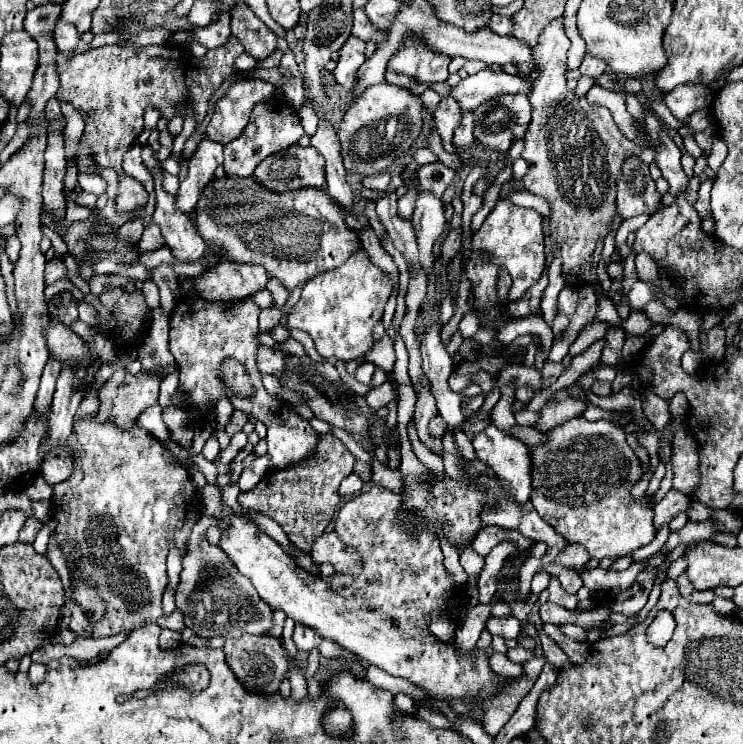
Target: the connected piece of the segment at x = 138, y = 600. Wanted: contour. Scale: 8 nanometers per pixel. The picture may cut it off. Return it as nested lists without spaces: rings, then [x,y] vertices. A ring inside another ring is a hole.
[[[96,413],[94,417],[76,421],[64,447],[74,457],[74,479],[68,481],[68,501],[62,501],[62,507],[54,507],[54,517],[58,519],[54,535],[64,555],[72,551],[72,541],[80,543],[82,561],[72,569],[72,575],[76,579],[92,581],[98,587],[98,595],[108,603],[106,615],[94,625],[94,637],[112,637],[120,631],[144,627],[162,617],[162,593],[168,583],[168,541],[174,541],[184,551],[192,525],[202,515],[196,487],[190,481],[188,471],[164,443],[138,425],[128,429],[118,427],[112,419],[100,421]]]

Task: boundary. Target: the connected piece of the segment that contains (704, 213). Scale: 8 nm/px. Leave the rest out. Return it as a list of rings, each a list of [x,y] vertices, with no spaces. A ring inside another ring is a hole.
[[[708,179],[708,181],[702,183],[704,183],[704,191],[698,191],[698,199],[696,199],[694,207],[696,207],[696,213],[700,215],[700,219],[708,219],[708,217],[712,217],[712,209],[710,209],[710,203],[708,203],[712,181]]]

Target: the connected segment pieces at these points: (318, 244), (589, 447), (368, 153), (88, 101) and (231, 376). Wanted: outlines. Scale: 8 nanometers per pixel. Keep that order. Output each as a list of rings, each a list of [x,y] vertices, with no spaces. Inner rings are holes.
[[[222,177],[204,189],[196,205],[198,233],[208,247],[218,247],[230,261],[254,263],[266,267],[272,277],[278,277],[286,289],[312,279],[318,273],[330,271],[342,265],[352,251],[360,249],[356,231],[350,231],[344,223],[342,207],[324,189],[298,189],[288,193],[272,193],[258,185],[254,177]]]
[[[574,417],[564,425],[550,429],[548,441],[544,445],[532,447],[532,505],[538,515],[552,525],[566,541],[578,543],[588,549],[594,559],[616,559],[630,555],[632,551],[648,545],[654,539],[654,507],[648,499],[634,501],[630,489],[638,483],[642,475],[642,463],[626,443],[626,433],[620,425],[612,421],[588,421],[584,417]]]
[[[380,83],[368,87],[362,97],[346,111],[338,129],[342,145],[344,167],[350,175],[378,175],[394,165],[394,161],[406,153],[422,133],[422,101],[404,87]]]
[[[232,37],[224,47],[206,53],[202,59],[184,53],[182,49],[164,45],[148,45],[142,49],[104,45],[70,59],[58,53],[56,63],[60,89],[56,99],[90,115],[84,127],[82,143],[88,151],[92,151],[96,163],[118,171],[124,153],[144,131],[142,113],[148,105],[158,107],[162,117],[170,121],[176,113],[174,103],[182,103],[182,115],[186,117],[188,111],[194,109],[196,121],[202,123],[212,93],[234,71],[234,61],[242,53],[242,43],[236,37]]]
[[[228,361],[222,365],[222,371],[224,371],[224,377],[226,377],[226,383],[232,391],[240,393],[240,395],[252,395],[252,383],[250,383],[250,377],[246,375],[244,367],[238,363],[238,361]]]

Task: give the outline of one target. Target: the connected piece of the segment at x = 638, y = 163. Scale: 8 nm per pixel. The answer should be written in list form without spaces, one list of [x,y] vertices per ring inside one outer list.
[[[632,155],[624,161],[622,175],[616,181],[616,209],[628,219],[642,213],[654,213],[660,207],[660,193],[648,173],[648,163]]]

